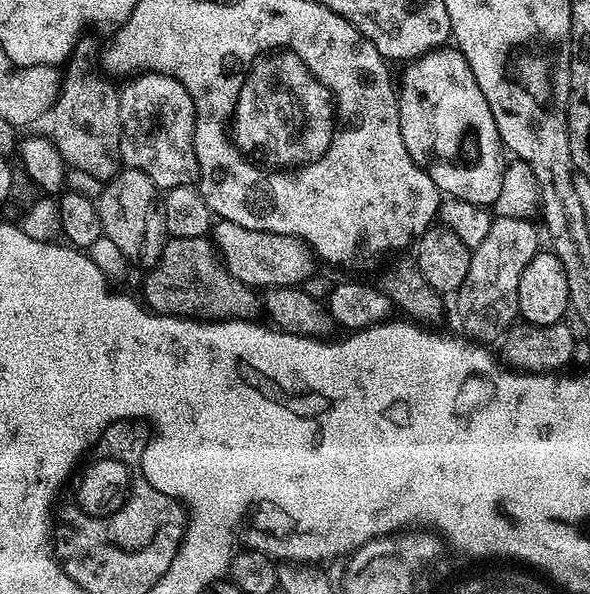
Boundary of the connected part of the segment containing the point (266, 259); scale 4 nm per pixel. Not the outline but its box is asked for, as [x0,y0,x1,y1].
[211,219,315,289]

